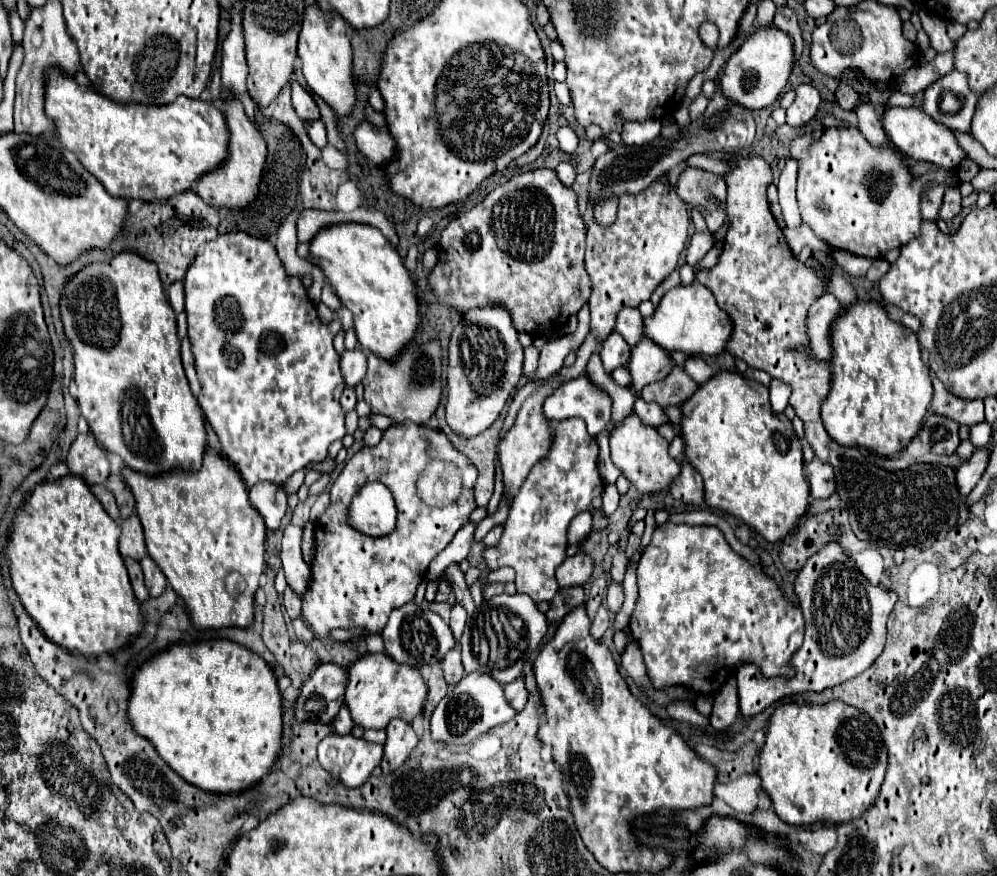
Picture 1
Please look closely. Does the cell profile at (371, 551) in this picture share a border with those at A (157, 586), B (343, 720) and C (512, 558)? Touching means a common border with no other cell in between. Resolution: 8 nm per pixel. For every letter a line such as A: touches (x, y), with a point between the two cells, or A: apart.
A: apart
B: apart
C: apart

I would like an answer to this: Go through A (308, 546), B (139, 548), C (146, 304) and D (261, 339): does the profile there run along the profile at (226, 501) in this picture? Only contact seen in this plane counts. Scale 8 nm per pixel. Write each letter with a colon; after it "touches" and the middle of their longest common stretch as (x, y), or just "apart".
A: apart
B: touches (143, 532)
C: touches (168, 473)
D: touches (237, 471)

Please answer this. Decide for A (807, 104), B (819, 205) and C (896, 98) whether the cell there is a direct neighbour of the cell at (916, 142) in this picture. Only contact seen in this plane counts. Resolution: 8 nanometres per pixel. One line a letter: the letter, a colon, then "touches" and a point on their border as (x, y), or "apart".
A: apart
B: touches (945, 168)
C: touches (897, 106)

